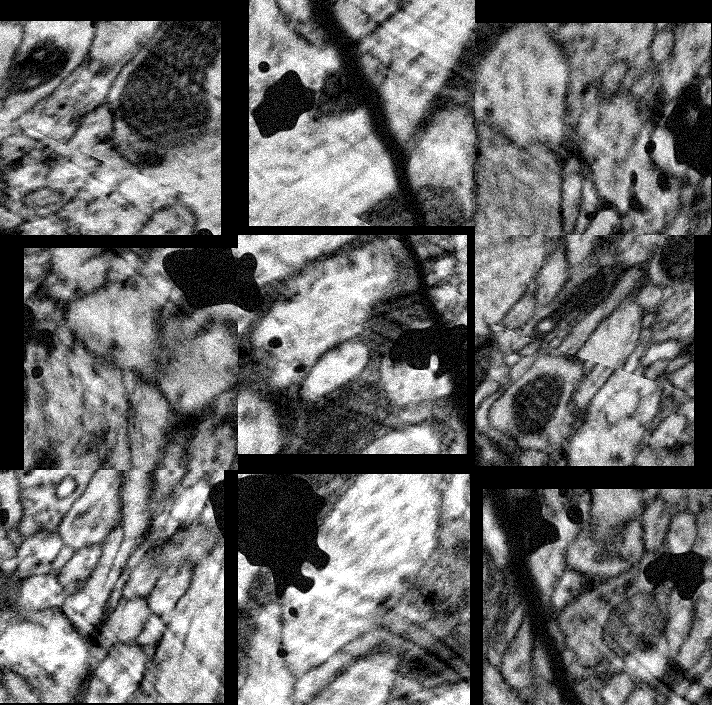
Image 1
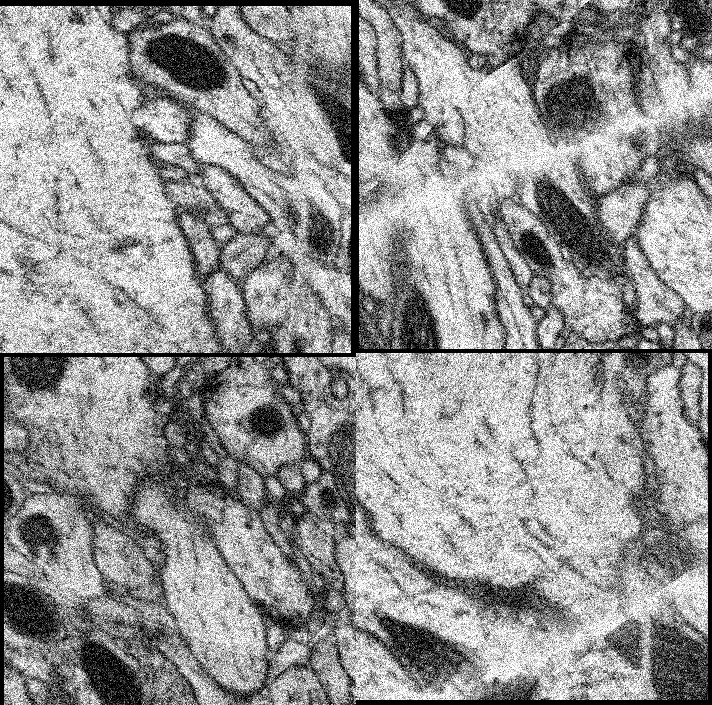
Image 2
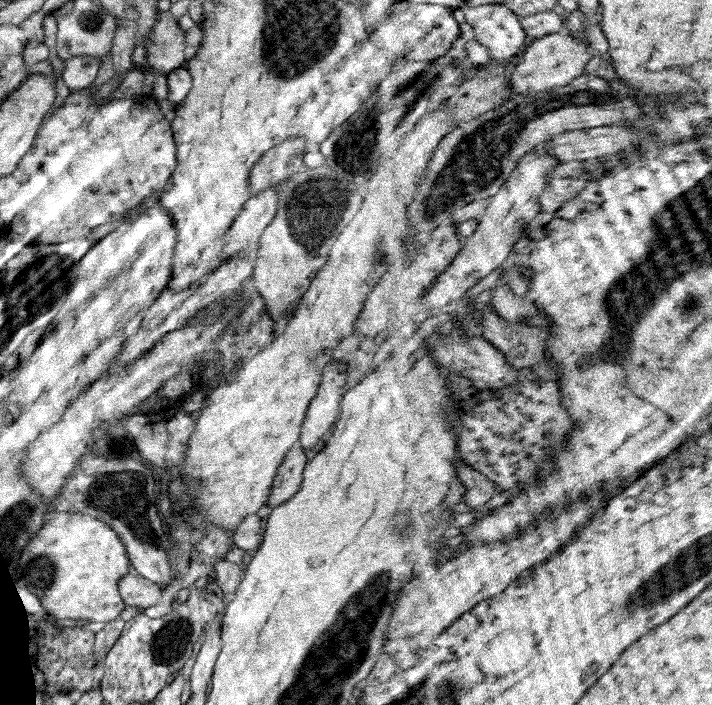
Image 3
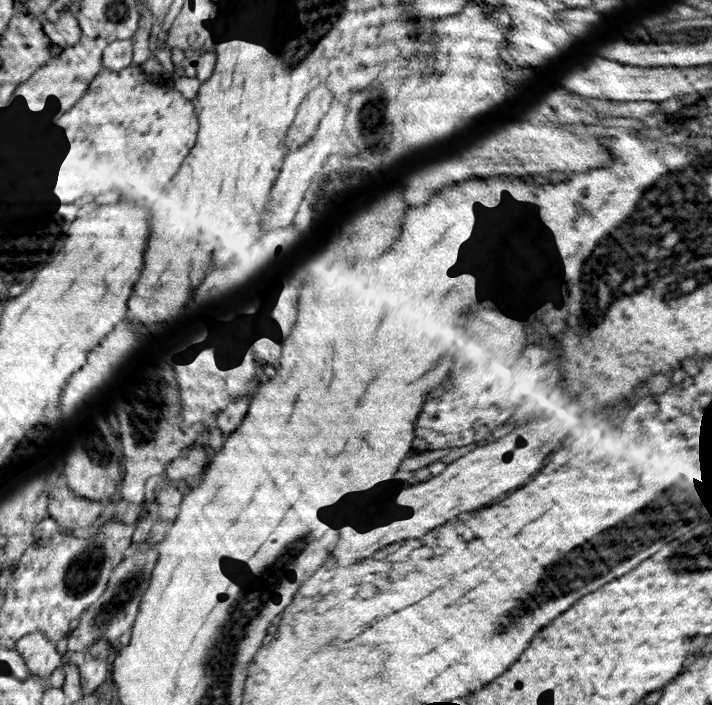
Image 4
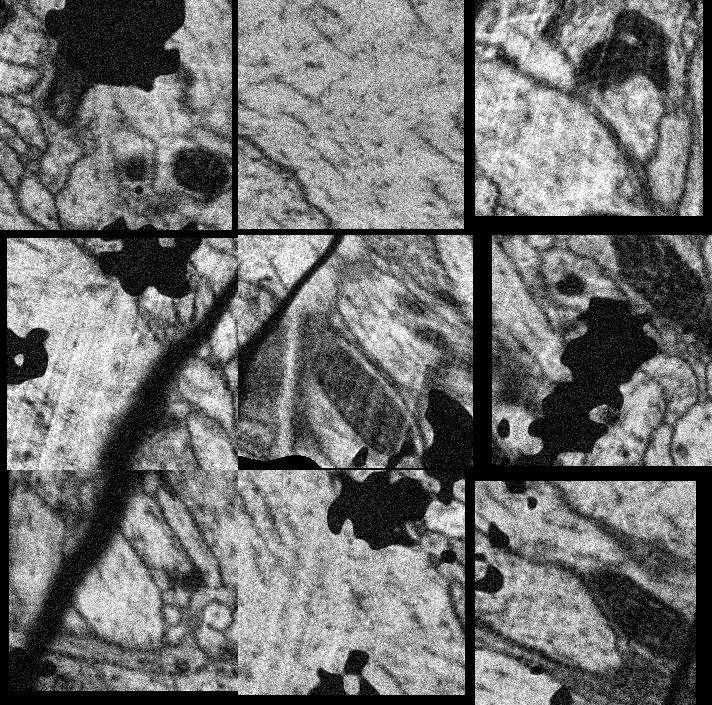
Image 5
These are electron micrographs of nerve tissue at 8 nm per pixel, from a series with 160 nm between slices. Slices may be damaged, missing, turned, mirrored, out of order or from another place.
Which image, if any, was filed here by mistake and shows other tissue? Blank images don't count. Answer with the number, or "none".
1

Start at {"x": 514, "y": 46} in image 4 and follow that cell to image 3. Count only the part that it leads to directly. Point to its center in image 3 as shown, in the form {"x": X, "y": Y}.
{"x": 498, "y": 29}

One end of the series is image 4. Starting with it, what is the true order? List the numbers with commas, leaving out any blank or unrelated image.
4, 3, 2, 5

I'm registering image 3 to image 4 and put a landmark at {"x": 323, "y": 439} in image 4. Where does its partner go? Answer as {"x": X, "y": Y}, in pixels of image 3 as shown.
{"x": 383, "y": 499}

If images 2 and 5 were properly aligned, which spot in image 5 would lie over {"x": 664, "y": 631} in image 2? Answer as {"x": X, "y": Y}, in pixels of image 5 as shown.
{"x": 312, "y": 314}

